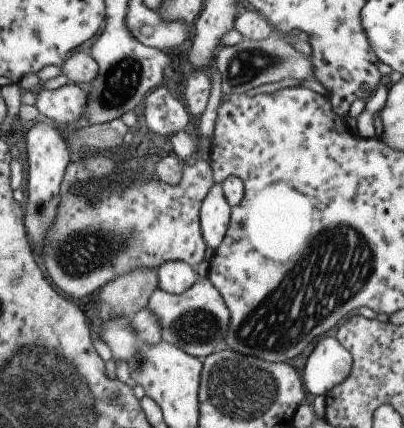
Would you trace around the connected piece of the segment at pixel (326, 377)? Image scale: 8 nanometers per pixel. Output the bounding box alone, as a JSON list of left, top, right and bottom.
[303,337,351,395]

